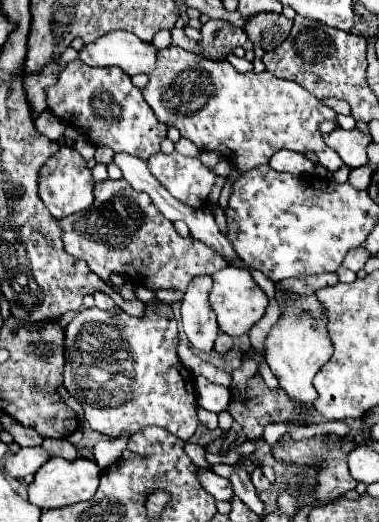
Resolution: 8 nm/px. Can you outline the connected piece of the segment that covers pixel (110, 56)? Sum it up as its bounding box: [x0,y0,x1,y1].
[80,30,156,76]

